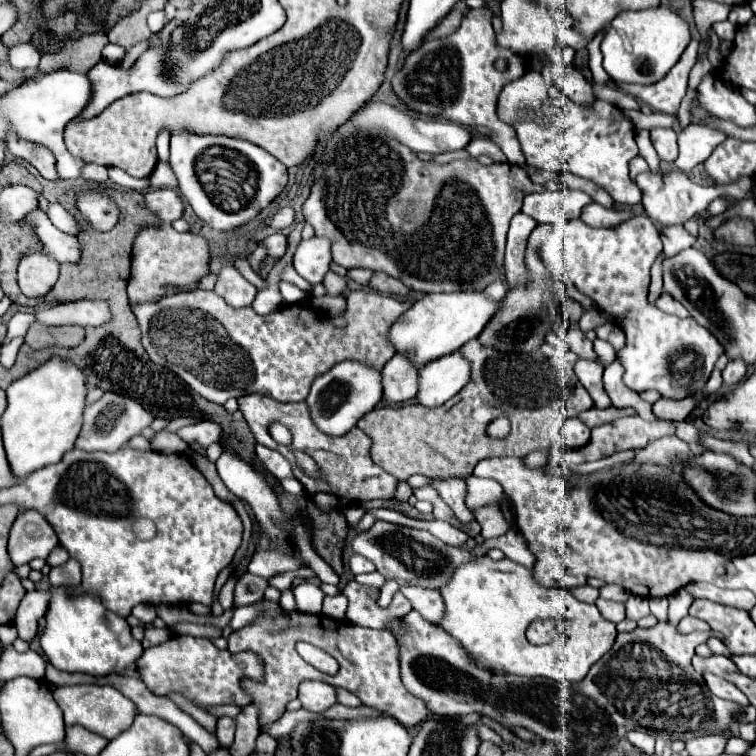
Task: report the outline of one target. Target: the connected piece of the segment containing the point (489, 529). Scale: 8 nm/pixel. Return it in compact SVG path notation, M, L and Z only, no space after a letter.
M496 505L480 507L480 509L474 511L474 515L476 515L476 521L478 521L480 527L482 527L482 537L484 537L484 539L500 537L500 535L504 535L504 533L512 527L512 523L504 519L500 507L496 507Z

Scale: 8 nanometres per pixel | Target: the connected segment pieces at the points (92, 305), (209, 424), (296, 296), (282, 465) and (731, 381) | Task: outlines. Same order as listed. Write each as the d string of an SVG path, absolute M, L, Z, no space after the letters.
M74 301L44 307L36 311L36 319L44 325L80 325L80 327L100 327L112 319L108 301Z
M204 421L198 425L188 425L178 431L178 435L188 443L188 445L198 445L202 449L208 449L212 443L220 443L224 439L224 429L214 423L214 421Z
M288 281L280 283L280 293L288 303L300 303L300 301L306 299L306 293L302 289L298 289L294 283L288 283Z
M256 445L256 455L262 461L262 465L276 477L276 479L286 479L286 477L294 477L292 475L292 465L278 453L272 451L264 445Z
M732 361L726 365L726 369L722 371L722 379L726 387L734 387L738 385L742 379L746 379L746 365L742 361Z

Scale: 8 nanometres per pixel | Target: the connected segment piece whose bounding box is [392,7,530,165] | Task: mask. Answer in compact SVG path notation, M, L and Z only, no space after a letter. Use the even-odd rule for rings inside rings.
M488 7L466 9L462 13L460 27L440 39L430 39L416 51L408 53L402 67L392 77L392 91L400 101L404 101L412 111L418 111L428 117L450 119L466 127L486 127L490 129L490 139L500 145L508 163L524 165L524 153L520 149L514 129L502 123L496 115L496 101L502 87L508 81L514 81L526 73L530 67L524 55L514 53L512 49L502 49L496 45L496 33L492 29L494 11ZM498 57L508 59L508 71L498 71L494 61Z

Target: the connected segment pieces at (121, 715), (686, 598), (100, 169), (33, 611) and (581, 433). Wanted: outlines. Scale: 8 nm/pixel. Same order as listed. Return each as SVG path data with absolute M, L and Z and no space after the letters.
M72 685L72 687L56 687L54 699L64 711L64 723L66 725L82 725L90 729L92 733L98 733L106 739L118 737L126 727L132 725L134 717L138 715L136 705L124 697L118 689L110 685Z
M680 589L678 593L672 593L672 595L668 597L668 601L670 601L668 619L670 619L672 625L678 625L678 621L688 615L688 607L692 605L694 597L692 597L686 589Z
M90 163L82 169L81 177L88 181L94 181L103 184L108 180L108 170L104 166Z
M32 591L32 593L24 595L24 599L18 607L16 619L14 619L20 639L24 639L24 641L34 639L34 635L38 631L38 619L46 613L48 601L50 601L50 591Z
M566 419L560 431L560 437L562 437L562 447L576 449L590 441L590 429L578 419Z

